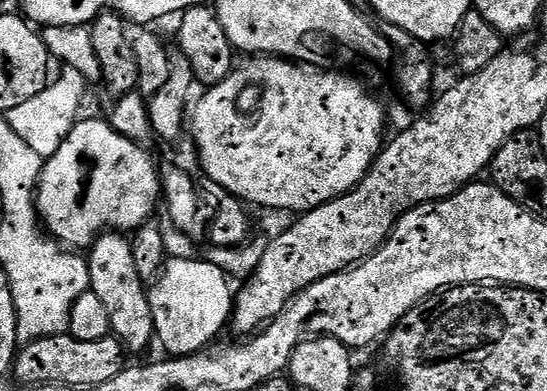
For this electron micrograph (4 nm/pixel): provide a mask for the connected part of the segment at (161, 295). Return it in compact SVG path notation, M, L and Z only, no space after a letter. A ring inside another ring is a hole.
M168 259L158 282L149 288L155 335L158 343L163 343L168 357L194 356L218 341L215 339L219 331L226 324L228 327L233 316L233 288L231 292L230 283L227 273L212 264L210 259Z

